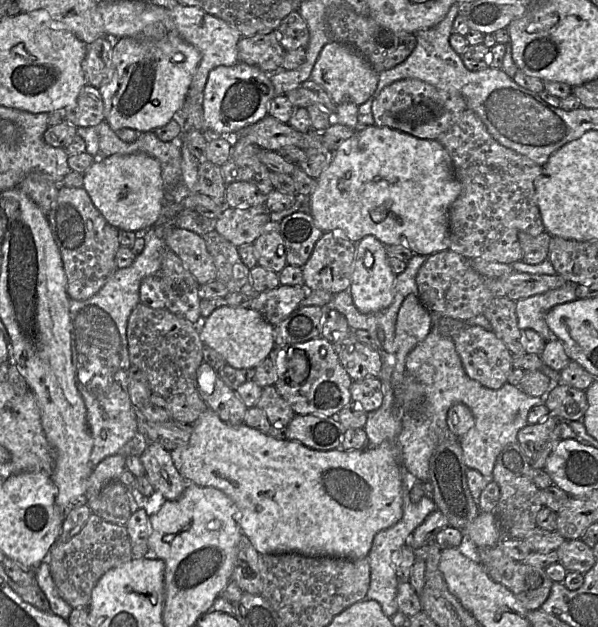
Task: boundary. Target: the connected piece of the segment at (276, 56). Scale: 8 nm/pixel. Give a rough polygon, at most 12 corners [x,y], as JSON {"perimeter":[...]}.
{"perimeter":[[277,31],[242,37],[239,61],[272,72],[286,51]]}

